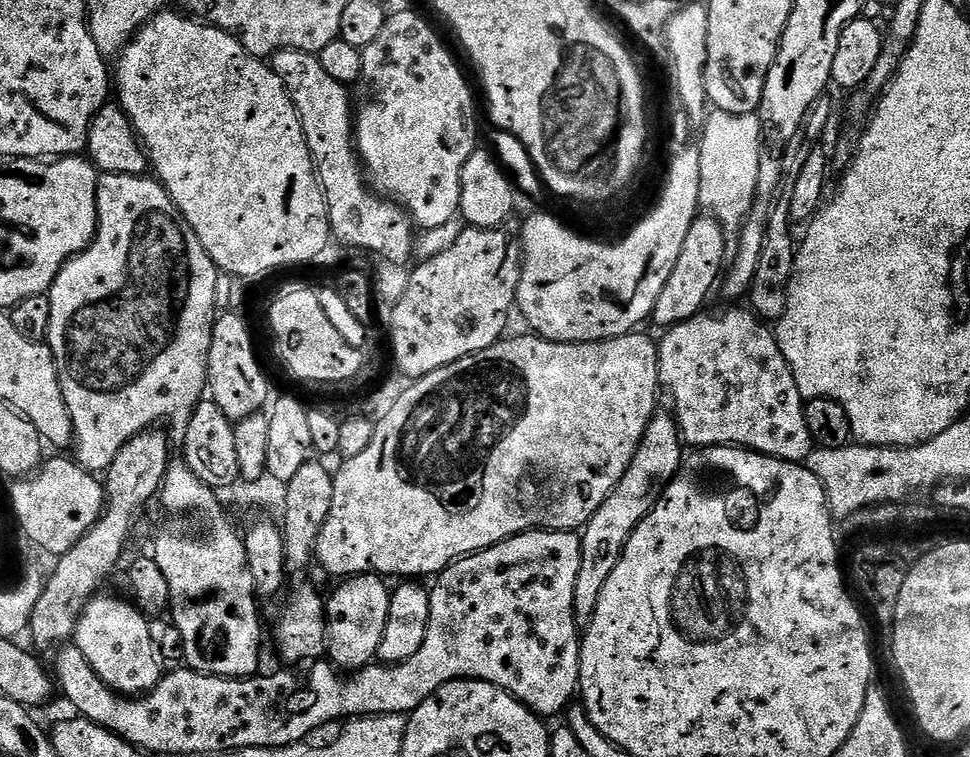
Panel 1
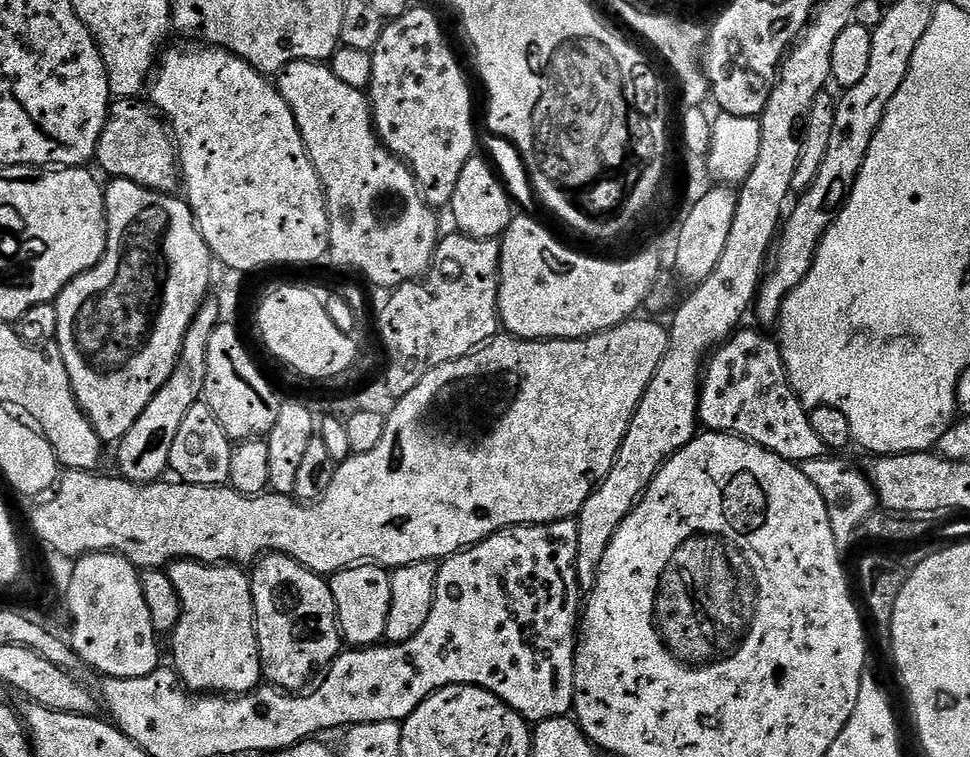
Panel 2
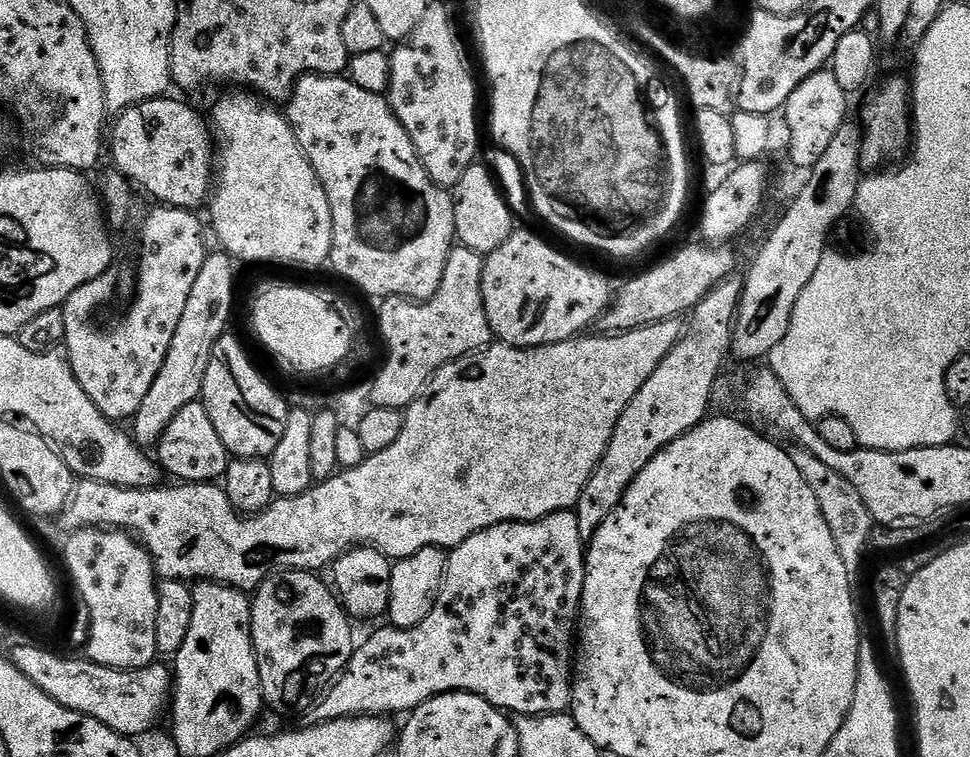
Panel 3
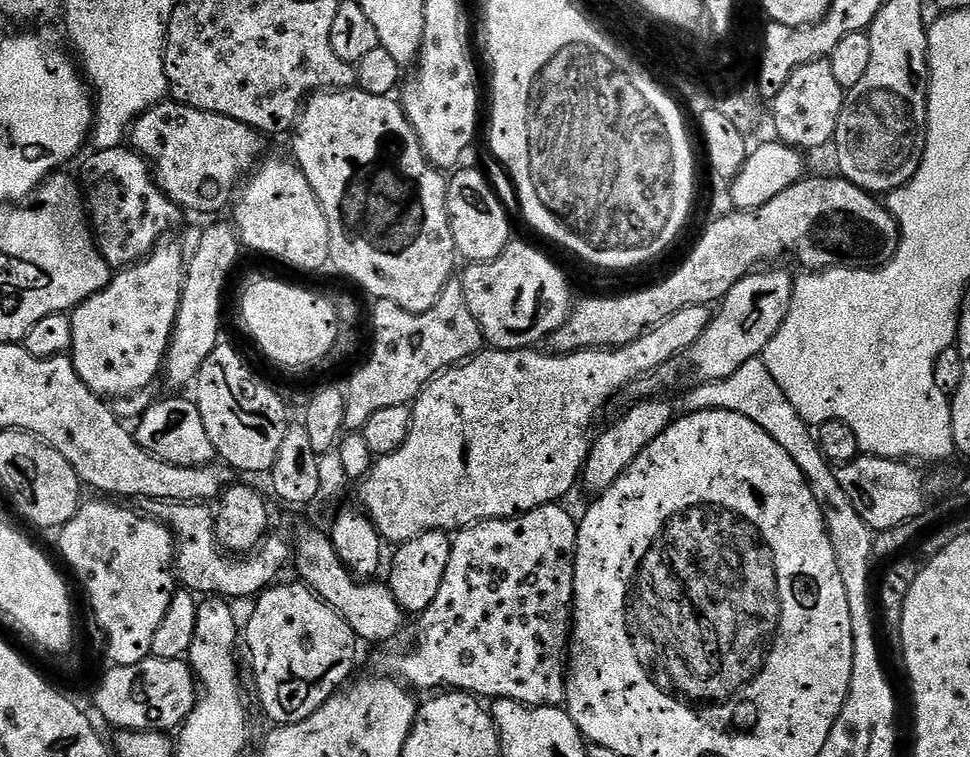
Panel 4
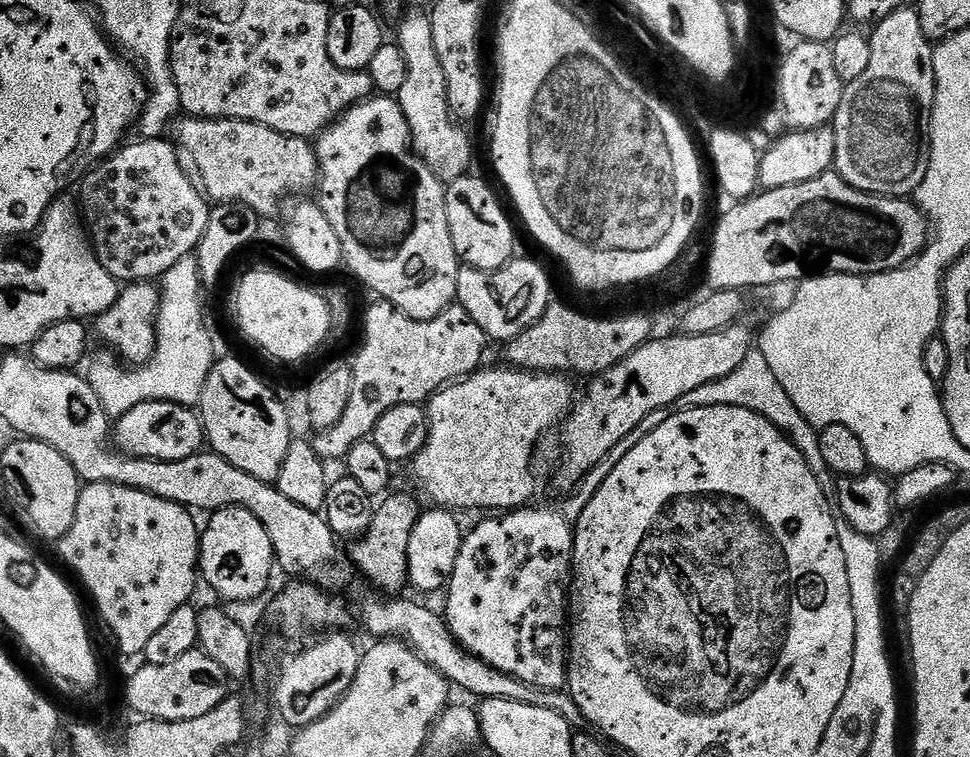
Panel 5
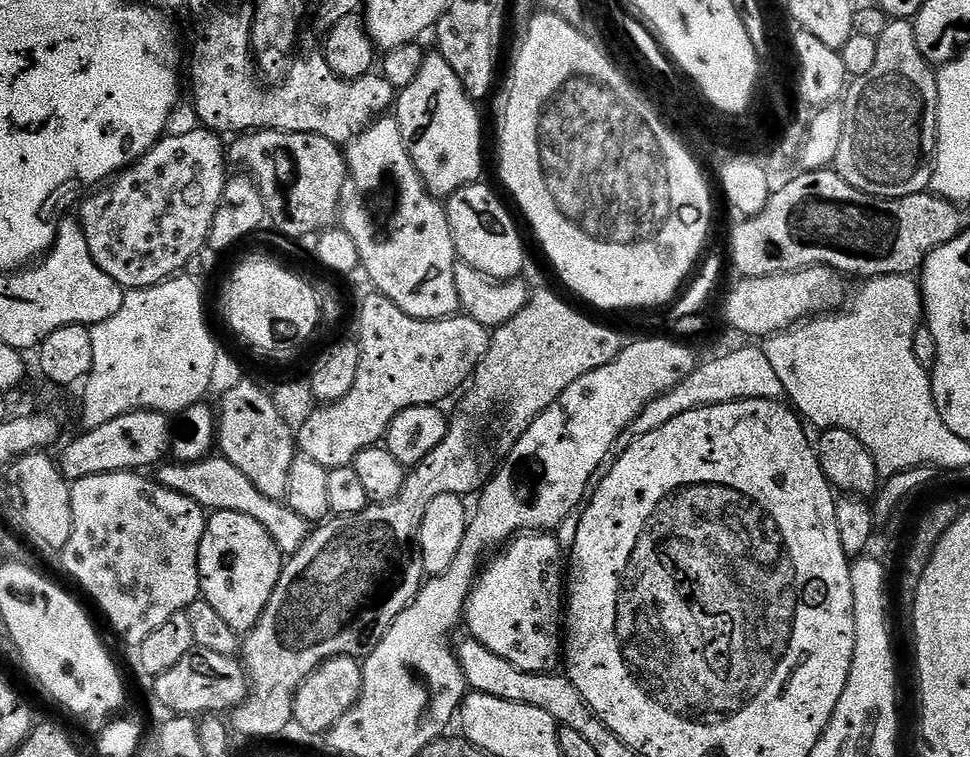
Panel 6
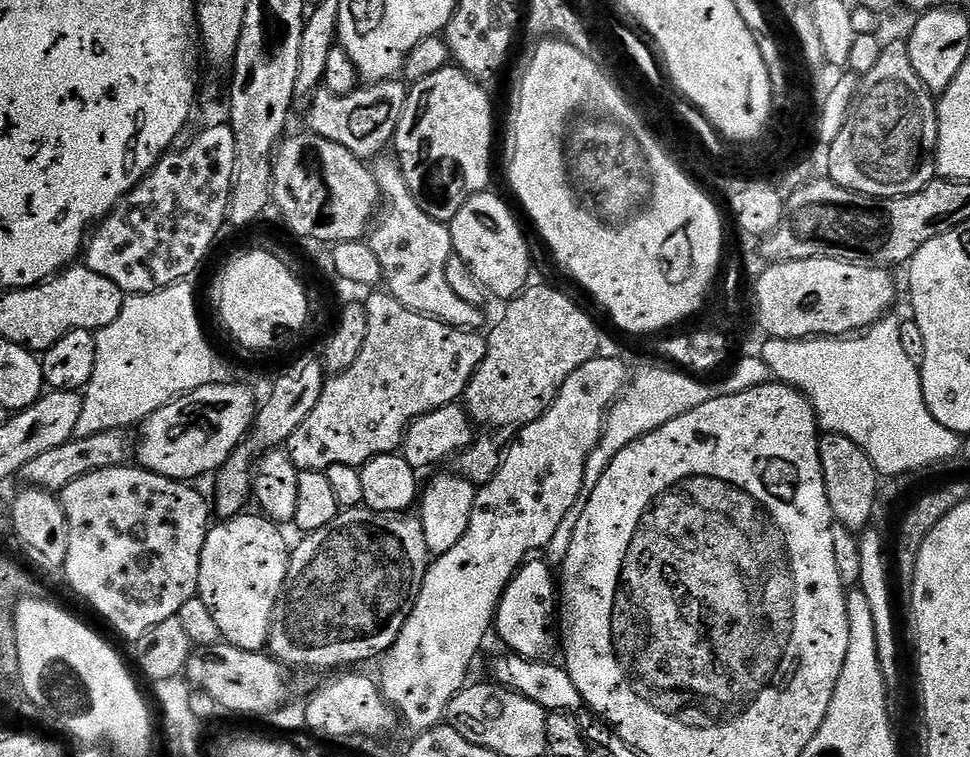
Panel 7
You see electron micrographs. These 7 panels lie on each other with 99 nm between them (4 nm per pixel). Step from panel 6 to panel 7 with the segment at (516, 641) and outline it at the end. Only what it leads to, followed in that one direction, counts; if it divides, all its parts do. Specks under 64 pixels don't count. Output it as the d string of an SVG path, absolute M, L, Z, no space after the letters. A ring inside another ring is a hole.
M540 558L529 559L523 566L521 566L517 572L516 577L508 583L506 590L504 591L504 596L500 599L500 604L496 607L496 619L494 621L494 632L495 635L500 635L500 640L505 644L507 651L509 653L515 654L517 656L525 656L527 660L543 660L545 658L551 657L551 652L558 648L558 580L554 575L553 569L549 567L543 559L536 560Z

